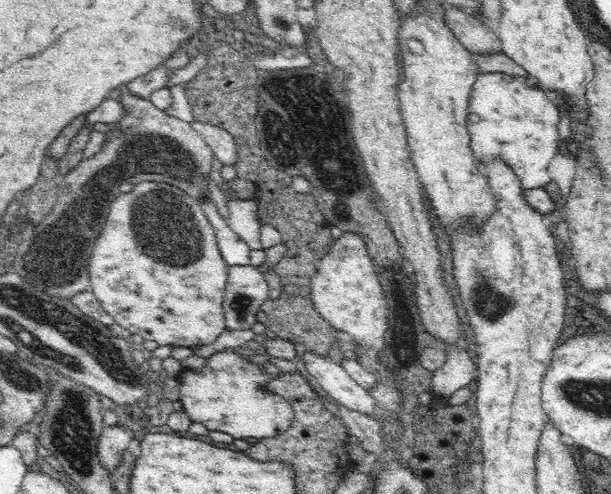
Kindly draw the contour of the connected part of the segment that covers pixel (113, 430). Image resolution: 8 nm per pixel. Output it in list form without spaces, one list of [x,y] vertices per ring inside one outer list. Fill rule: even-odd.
[[[126,426],[106,427],[97,443],[97,458],[101,466],[114,470],[121,463],[125,451],[134,439],[135,433]]]

